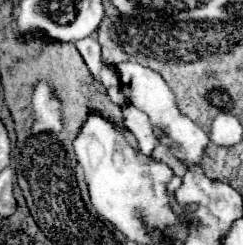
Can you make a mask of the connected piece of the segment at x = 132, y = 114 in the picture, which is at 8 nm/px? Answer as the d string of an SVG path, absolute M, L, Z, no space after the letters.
M132 104L122 106L122 116L124 116L124 126L136 136L140 150L144 154L152 154L152 150L156 146L156 136L152 132L150 118L144 112L140 112L138 108L134 108Z

